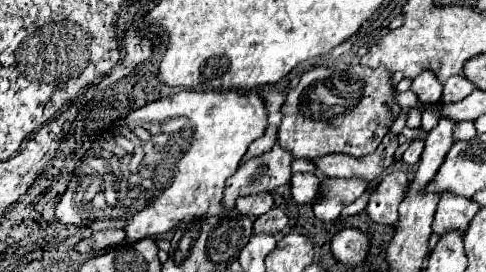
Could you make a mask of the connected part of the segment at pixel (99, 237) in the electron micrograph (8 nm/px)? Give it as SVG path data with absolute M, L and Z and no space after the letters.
M121 228L101 230L101 232L95 232L89 238L81 240L77 244L77 252L97 252L97 250L105 250L105 248L117 246L123 240L125 240L125 230L121 230Z

